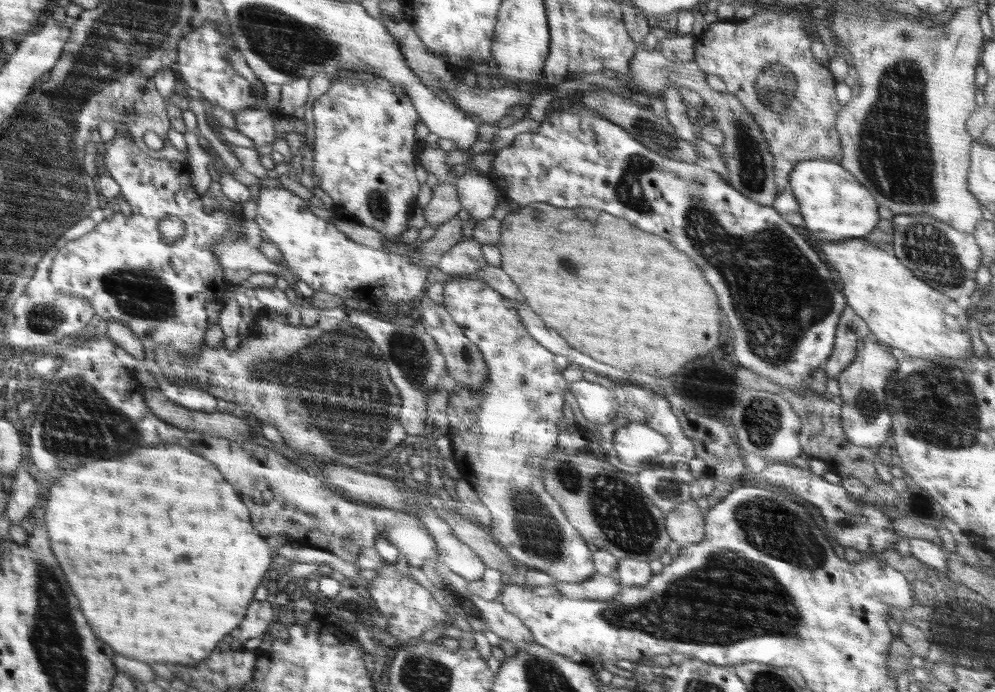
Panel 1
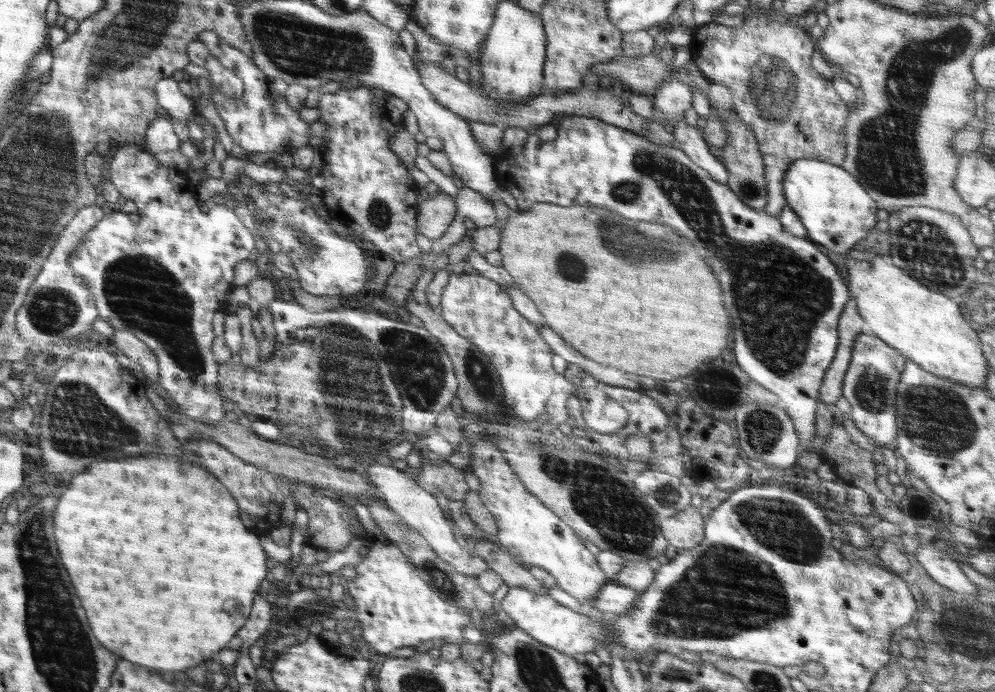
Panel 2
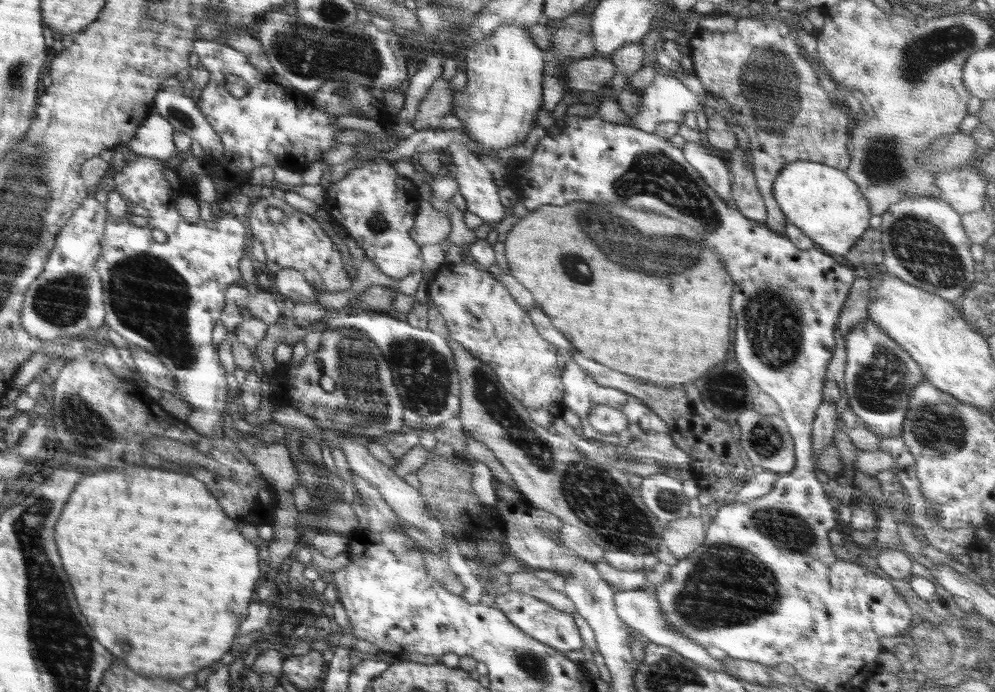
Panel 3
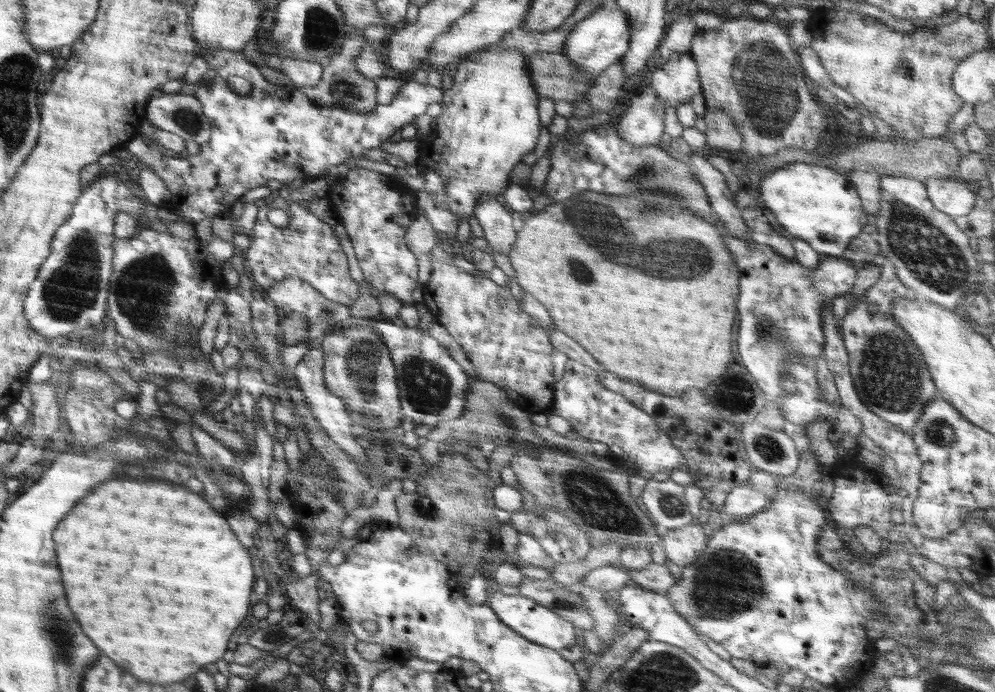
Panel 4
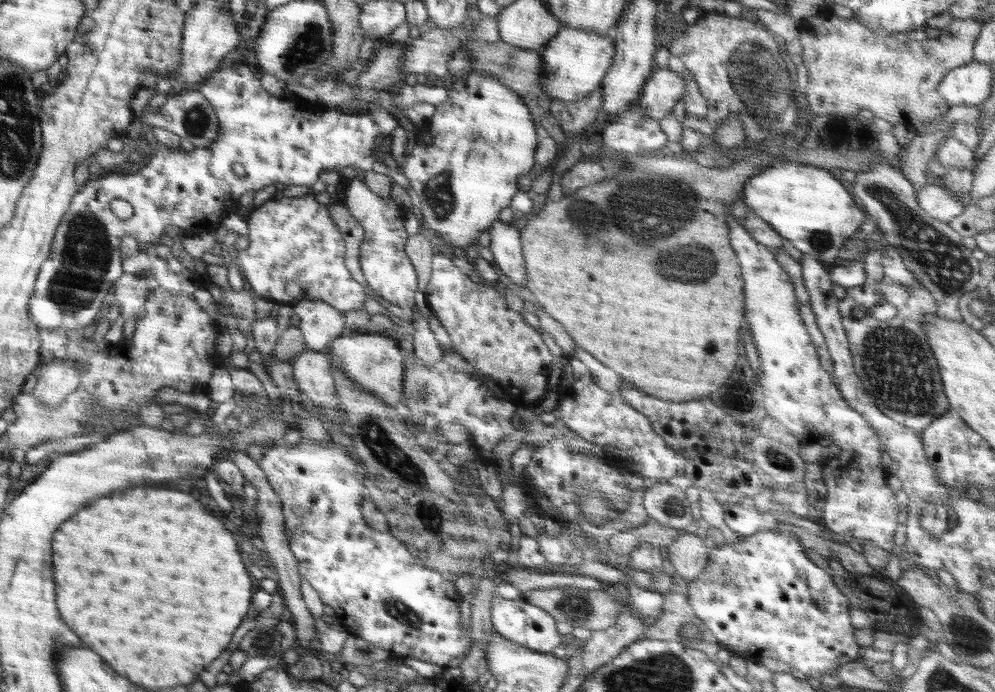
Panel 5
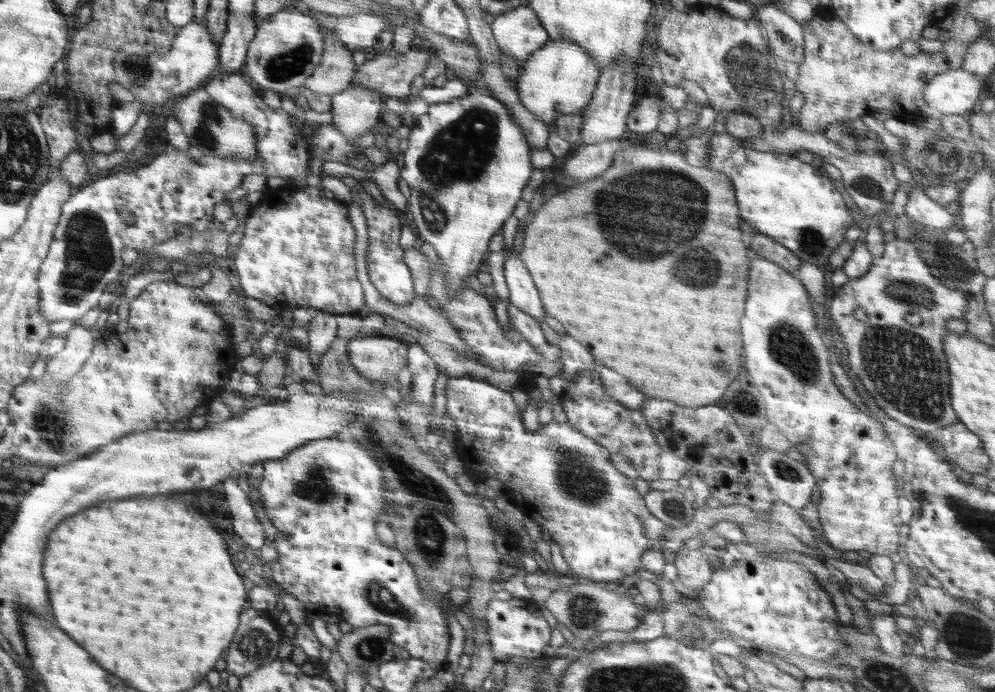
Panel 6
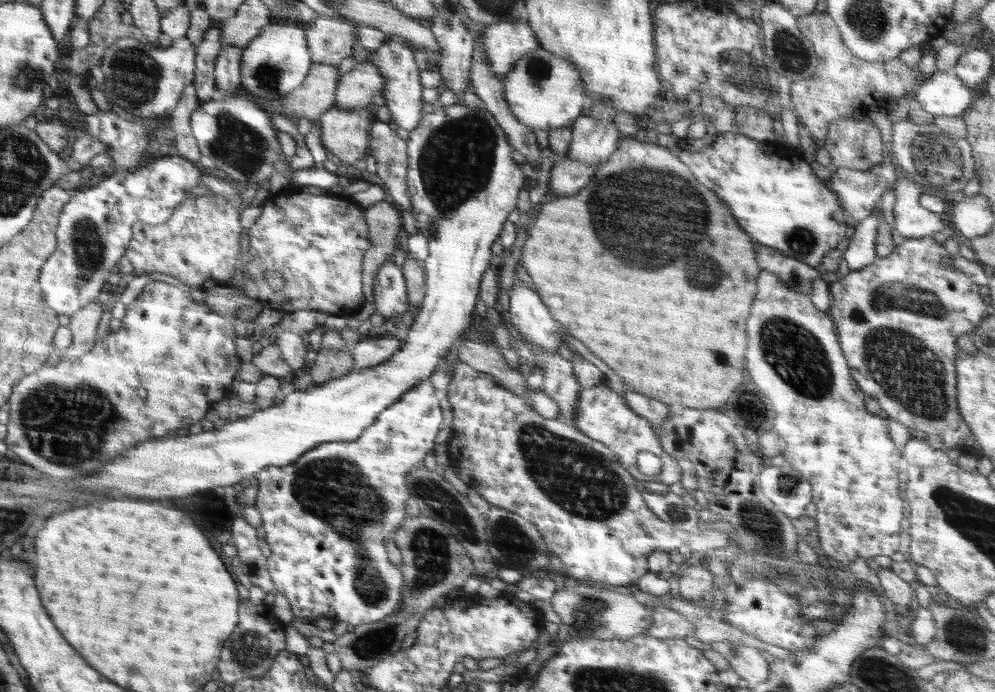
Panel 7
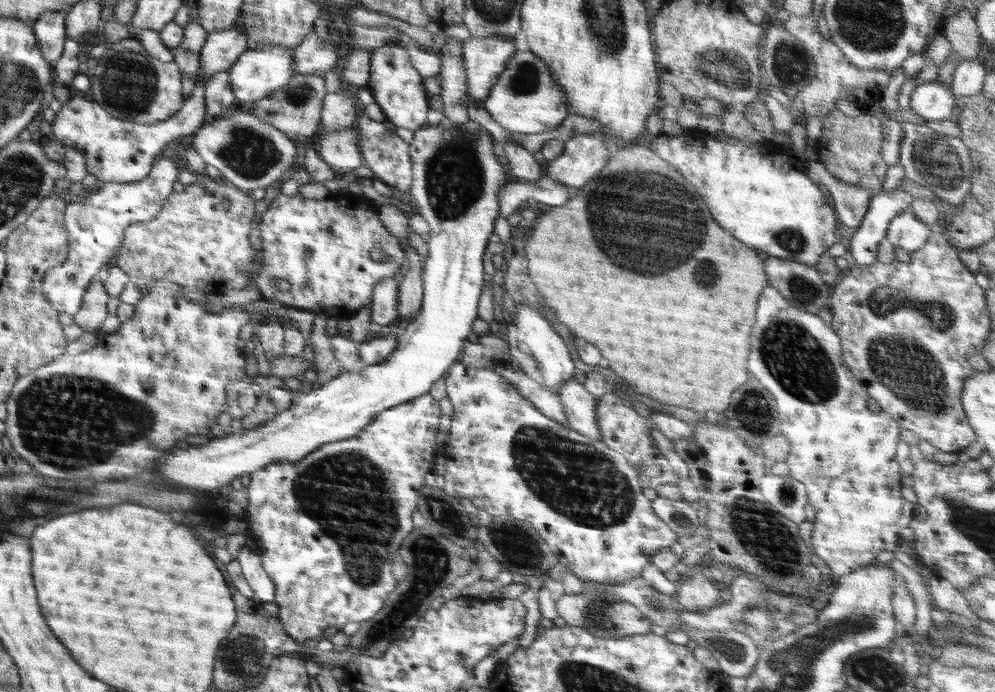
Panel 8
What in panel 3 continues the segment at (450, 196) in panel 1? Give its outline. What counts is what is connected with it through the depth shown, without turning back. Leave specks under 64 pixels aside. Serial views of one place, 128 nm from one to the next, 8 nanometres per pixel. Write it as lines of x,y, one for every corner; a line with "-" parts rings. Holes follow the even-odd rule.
419,185
418,190
422,201
418,205
409,237
420,248
424,245
442,244
451,231
450,213
438,212
429,203
432,198
430,185

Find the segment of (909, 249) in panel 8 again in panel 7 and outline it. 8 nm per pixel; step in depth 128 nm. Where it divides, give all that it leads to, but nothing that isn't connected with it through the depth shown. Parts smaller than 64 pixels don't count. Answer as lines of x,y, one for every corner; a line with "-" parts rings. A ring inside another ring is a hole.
903,172
903,178
896,178
895,183
895,196
896,202
894,205
894,230
904,236
904,238
914,238
914,237
923,237
931,236
936,232
940,232
946,227
940,219
939,213
930,212
926,210
920,203
920,196
922,195
922,186
914,183
906,172

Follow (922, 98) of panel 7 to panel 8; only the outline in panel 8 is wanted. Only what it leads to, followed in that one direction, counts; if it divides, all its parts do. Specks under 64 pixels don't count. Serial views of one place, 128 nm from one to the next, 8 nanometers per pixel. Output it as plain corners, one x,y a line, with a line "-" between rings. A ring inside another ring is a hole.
940,81
918,85
911,95
910,109
926,121
942,121
956,115
955,96

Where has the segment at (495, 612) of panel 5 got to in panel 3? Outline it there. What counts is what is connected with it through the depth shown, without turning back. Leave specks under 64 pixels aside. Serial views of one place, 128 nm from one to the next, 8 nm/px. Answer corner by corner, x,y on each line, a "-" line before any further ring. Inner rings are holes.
510,591
502,595
498,594
494,600
496,601
496,609
504,613
514,627
520,628
520,631
526,632
532,639
567,655
573,655
582,648
583,640
573,621
573,614
557,610
538,598
517,591

